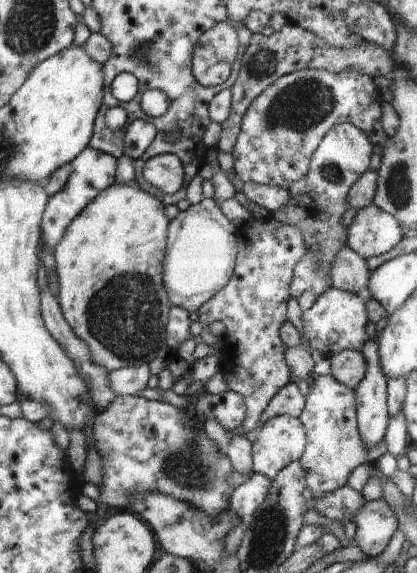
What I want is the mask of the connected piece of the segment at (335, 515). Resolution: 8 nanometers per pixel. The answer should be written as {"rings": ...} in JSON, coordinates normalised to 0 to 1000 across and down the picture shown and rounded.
{"rings":[[[832,845],[775,867],[748,871],[739,880],[775,902],[803,909],[823,909],[827,902],[847,908],[847,902],[871,888],[878,874],[866,859],[851,857]]]}

